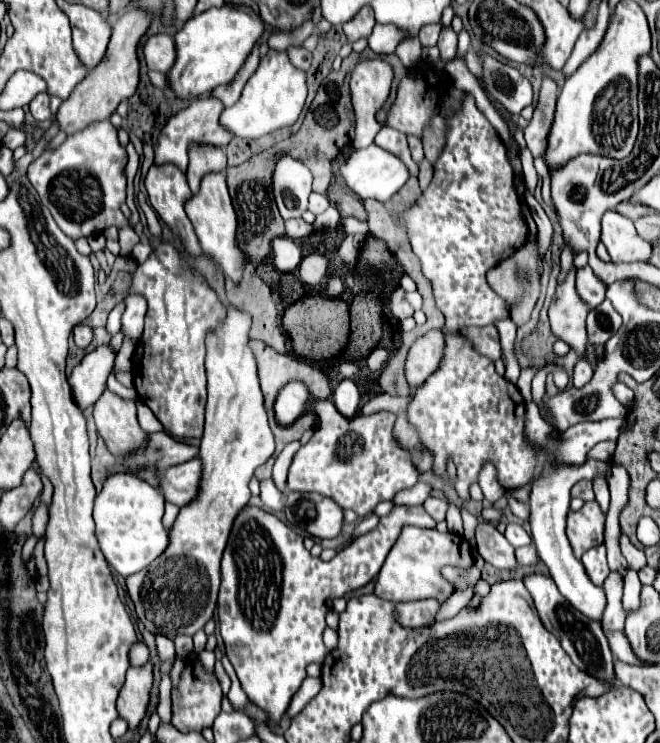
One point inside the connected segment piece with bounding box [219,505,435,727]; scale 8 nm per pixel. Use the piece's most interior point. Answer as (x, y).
(275, 595)

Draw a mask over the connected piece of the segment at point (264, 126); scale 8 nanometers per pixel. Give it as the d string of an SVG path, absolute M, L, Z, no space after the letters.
M269 49L265 59L261 59L255 75L247 81L241 99L231 109L225 109L221 113L221 125L227 131L231 131L235 137L259 139L281 127L293 125L303 111L305 97L307 97L305 73L297 71L285 53L277 53Z

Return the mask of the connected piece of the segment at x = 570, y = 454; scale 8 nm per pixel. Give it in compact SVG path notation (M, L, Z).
M523 369L521 371L521 377L517 381L517 389L521 391L523 399L525 399L525 441L529 441L529 445L535 449L535 457L537 457L537 465L535 465L535 473L533 473L533 479L521 487L515 487L515 489L507 489L507 493L515 499L519 499L521 503L527 503L529 499L529 493L533 489L533 483L537 481L537 477L543 475L543 469L545 465L555 465L555 467L563 467L563 465L571 465L571 467L581 467L587 463L587 453L599 443L599 441L605 441L605 439L617 439L619 433L625 429L625 419L605 419L605 421L597 421L597 423L577 423L577 425L571 425L567 431L561 431L559 437L563 441L557 441L553 437L555 429L549 427L543 418L540 417L540 410L538 405L531 401L531 379L533 375L537 373L537 369Z

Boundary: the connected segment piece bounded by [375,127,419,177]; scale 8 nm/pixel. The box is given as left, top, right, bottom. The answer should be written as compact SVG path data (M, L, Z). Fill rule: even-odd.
M383 127L383 129L377 133L375 143L377 143L379 147L383 147L385 151L389 151L389 153L401 157L401 159L405 161L405 165L409 167L411 175L417 177L417 171L419 171L419 169L417 169L417 165L411 161L409 147L407 147L407 137L405 137L401 131L395 131L395 129L391 129L391 127Z

